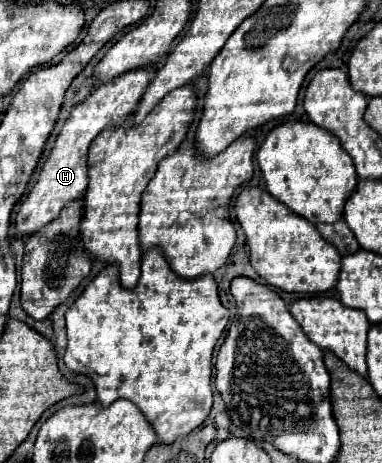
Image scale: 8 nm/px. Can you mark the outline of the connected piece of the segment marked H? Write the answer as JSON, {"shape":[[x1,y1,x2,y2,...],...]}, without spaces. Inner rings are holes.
{"shape":[[146,67,146,71,130,71,130,75,122,75,122,79,110,79,110,83,102,83,102,87,96,87,82,103,78,103,70,117,66,119,56,145,52,153,48,155,48,161,44,163,38,183,28,193,28,197,22,199,20,211,16,213,16,229,24,233,24,237,32,235,34,231,48,225,62,207,86,191,86,159,88,149,94,137,110,123,120,123,128,115,134,113,134,107,138,105,138,99,142,99,142,91,146,91,146,83,154,79,156,67]]}

